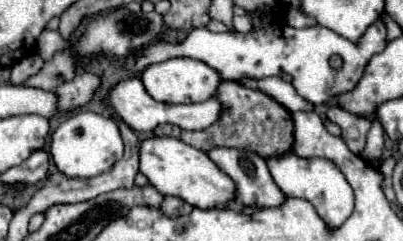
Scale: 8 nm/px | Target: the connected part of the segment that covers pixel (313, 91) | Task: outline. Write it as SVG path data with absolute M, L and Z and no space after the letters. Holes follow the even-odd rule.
M381 20L373 22L367 28L367 34L355 44L347 42L347 38L343 38L323 26L297 30L287 24L279 24L279 26L269 26L267 30L253 30L247 34L241 34L241 32L215 34L205 28L193 28L189 32L189 36L185 38L185 42L181 42L181 44L155 42L151 46L147 46L141 56L127 58L125 66L131 72L135 72L135 70L143 70L149 64L163 62L167 58L185 56L185 58L201 60L207 66L219 70L223 80L239 80L241 76L265 78L265 76L289 74L293 78L293 86L305 100L309 100L311 104L325 104L335 94L353 90L355 82L359 82L369 58L373 54L383 52L385 44L387 44L385 26ZM333 54L339 54L343 58L343 66L337 70L329 66L329 58Z

